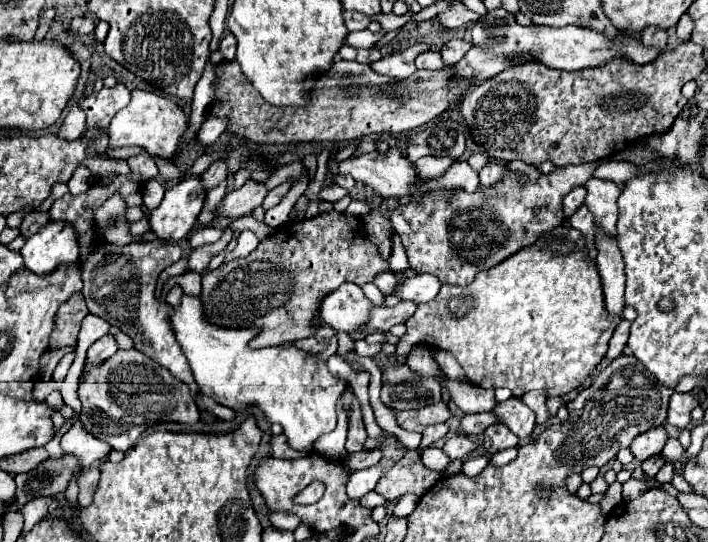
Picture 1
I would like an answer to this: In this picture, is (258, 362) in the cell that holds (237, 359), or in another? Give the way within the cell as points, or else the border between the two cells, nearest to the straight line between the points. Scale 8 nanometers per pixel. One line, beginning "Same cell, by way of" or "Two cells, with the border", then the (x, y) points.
Same cell, by way of (247, 366)

